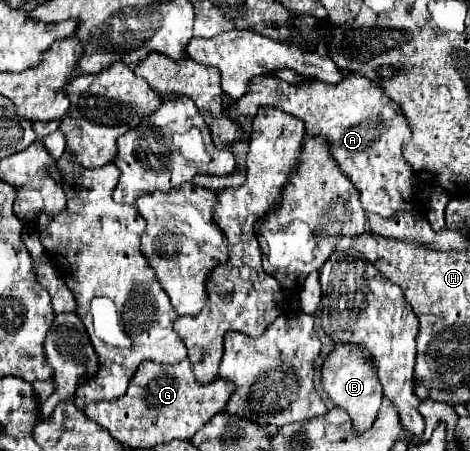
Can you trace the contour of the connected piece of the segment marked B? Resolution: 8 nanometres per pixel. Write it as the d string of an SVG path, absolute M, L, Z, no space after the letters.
M354 344L336 346L336 350L324 360L322 384L332 402L336 406L346 408L358 432L364 432L374 424L384 396L382 396L382 386L378 382L378 374L374 374L374 362L370 362L370 354L366 354L364 346L354 346Z

